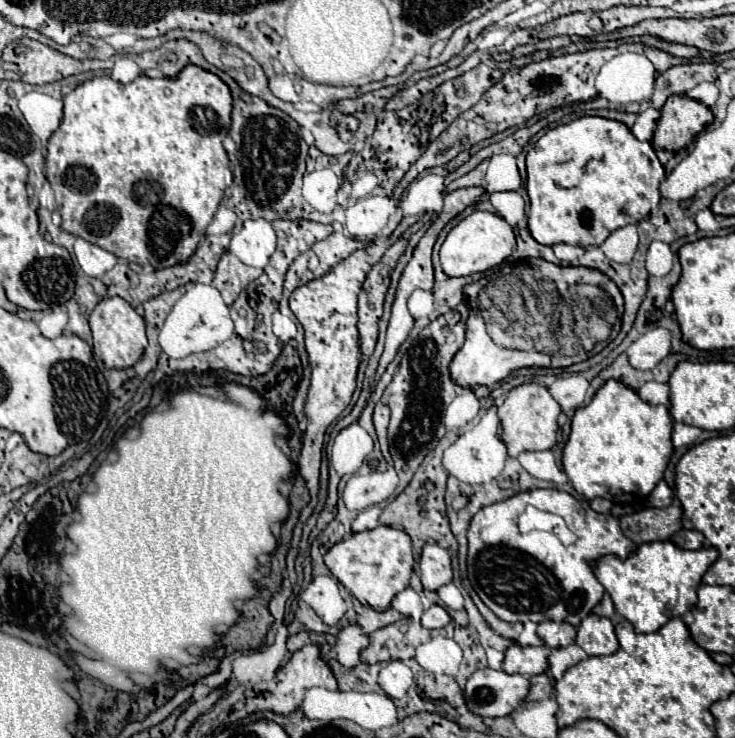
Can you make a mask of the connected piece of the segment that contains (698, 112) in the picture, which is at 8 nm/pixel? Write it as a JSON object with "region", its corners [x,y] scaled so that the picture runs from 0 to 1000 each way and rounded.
{"region":[[[912,129],[898,148],[895,175],[887,194],[909,205],[922,205],[933,199],[969,164],[969,150],[952,137],[933,129]]]}

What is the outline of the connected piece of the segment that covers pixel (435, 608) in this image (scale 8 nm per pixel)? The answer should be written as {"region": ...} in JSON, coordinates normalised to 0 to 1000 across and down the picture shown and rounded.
{"region":[[[588,820],[588,822],[580,825],[577,833],[574,833],[574,847],[582,850],[582,852],[607,850],[612,841],[615,841],[615,839],[612,839],[610,828],[607,828],[604,822],[599,822],[599,820]]]}

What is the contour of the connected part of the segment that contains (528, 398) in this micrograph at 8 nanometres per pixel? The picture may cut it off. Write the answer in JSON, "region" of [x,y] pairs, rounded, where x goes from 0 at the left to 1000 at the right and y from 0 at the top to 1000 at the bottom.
{"region":[[[713,519],[699,524],[688,543],[678,551],[678,565],[683,573],[683,598],[688,600],[691,617],[705,619],[710,611],[740,611],[756,603],[759,576],[756,568],[762,562],[762,549],[746,533],[740,522],[732,519]]]}

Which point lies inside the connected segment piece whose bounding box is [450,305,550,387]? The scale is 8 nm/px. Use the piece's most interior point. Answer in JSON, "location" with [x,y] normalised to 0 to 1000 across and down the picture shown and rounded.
{"location":[653,488]}

